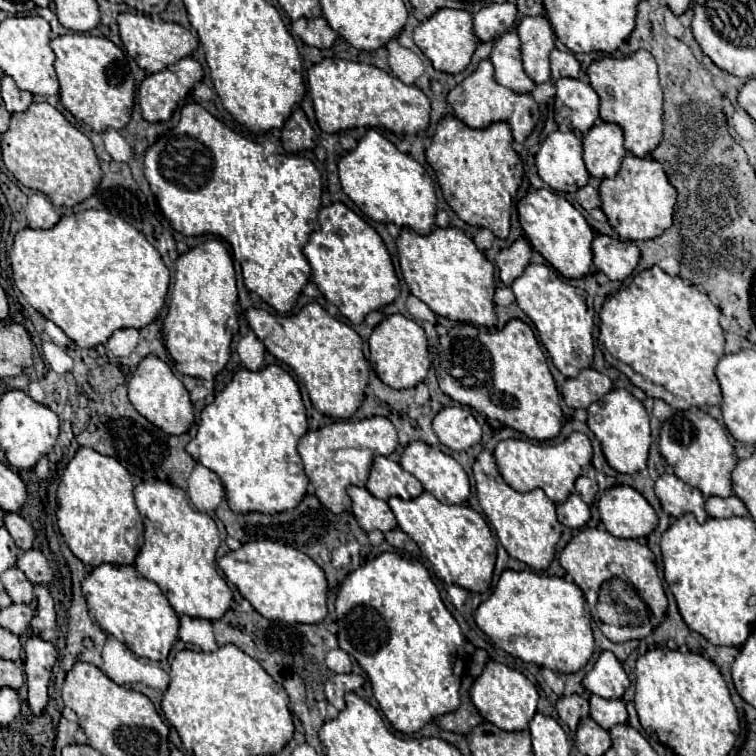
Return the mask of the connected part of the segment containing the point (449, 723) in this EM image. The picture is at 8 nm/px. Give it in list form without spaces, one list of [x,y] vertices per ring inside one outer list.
[[[467,676],[463,680],[463,686],[459,690],[461,694],[461,706],[451,712],[451,714],[445,714],[439,718],[439,726],[443,730],[449,730],[449,732],[459,732],[459,734],[469,734],[477,724],[483,722],[481,714],[477,712],[477,708],[473,706],[473,702],[469,700],[469,686],[471,686],[471,678]]]

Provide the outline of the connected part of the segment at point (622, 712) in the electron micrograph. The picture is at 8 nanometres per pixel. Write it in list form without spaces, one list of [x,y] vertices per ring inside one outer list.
[[[593,694],[589,698],[589,706],[591,706],[591,718],[605,730],[613,728],[615,724],[627,722],[627,710],[623,700],[607,700]]]

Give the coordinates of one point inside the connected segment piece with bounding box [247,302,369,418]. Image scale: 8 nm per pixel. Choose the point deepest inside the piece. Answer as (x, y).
(326, 355)

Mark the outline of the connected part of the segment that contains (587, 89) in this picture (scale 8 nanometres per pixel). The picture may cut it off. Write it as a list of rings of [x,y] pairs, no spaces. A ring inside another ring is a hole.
[[[559,78],[555,88],[555,122],[585,134],[599,118],[599,96],[589,84],[575,78]]]

